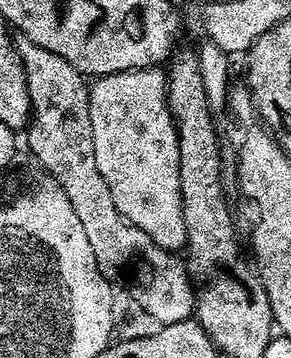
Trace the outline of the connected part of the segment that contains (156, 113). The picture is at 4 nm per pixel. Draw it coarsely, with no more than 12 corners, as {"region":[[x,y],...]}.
{"region":[[155,65],[90,83],[116,209],[185,248],[180,145]]}

